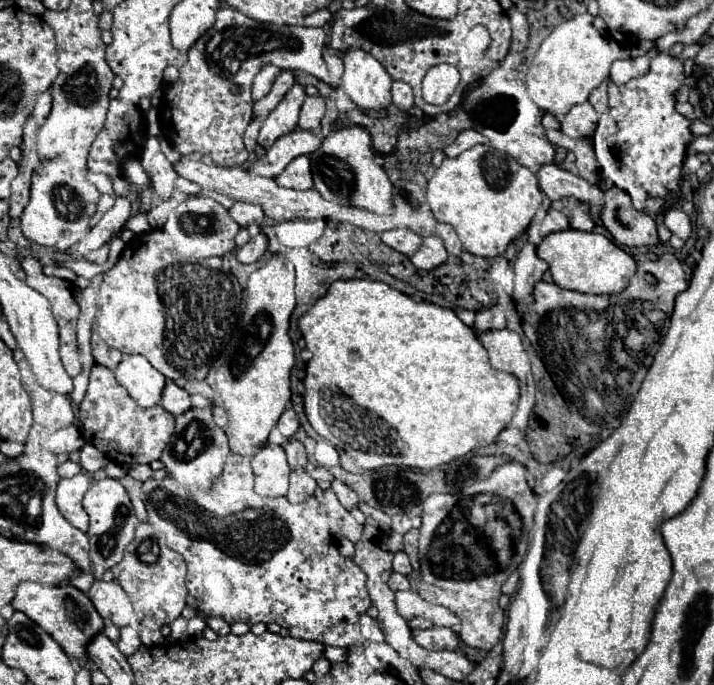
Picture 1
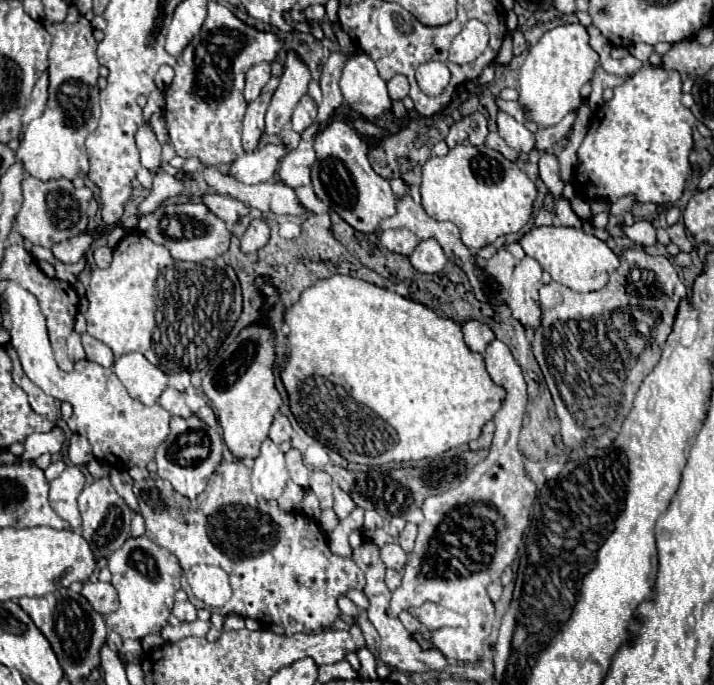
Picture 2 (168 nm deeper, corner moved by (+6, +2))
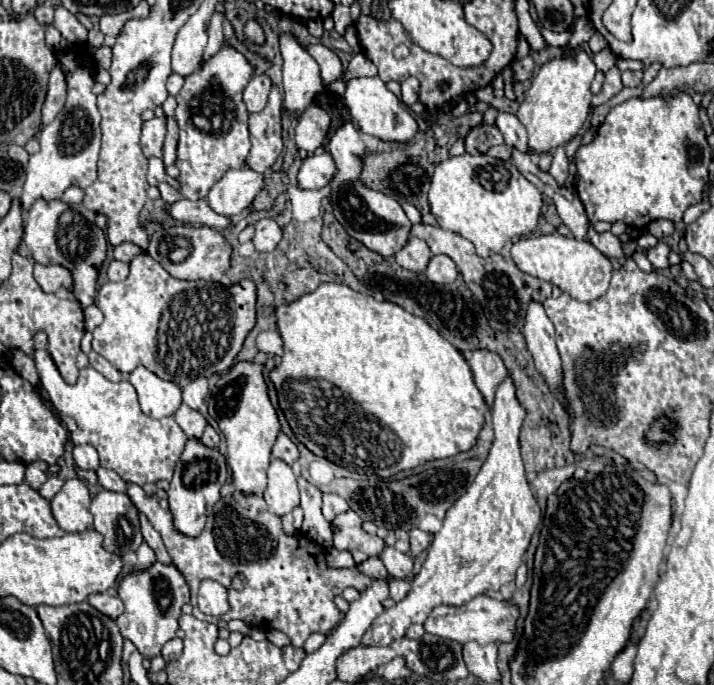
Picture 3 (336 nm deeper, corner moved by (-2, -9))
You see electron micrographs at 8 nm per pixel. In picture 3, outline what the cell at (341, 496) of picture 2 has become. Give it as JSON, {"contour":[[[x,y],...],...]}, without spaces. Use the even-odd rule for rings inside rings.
{"contour":[[[348,510],[332,520],[334,530],[334,548],[338,550],[362,550],[368,556],[380,556],[384,540],[378,536],[366,534],[360,526],[360,516],[354,510]]]}

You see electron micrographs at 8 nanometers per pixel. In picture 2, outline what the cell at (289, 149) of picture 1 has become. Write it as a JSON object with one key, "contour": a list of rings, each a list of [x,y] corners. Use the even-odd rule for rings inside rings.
{"contour":[[[266,145],[252,153],[244,153],[236,161],[232,161],[228,175],[244,185],[256,185],[274,179],[276,167],[286,153],[284,145]]]}

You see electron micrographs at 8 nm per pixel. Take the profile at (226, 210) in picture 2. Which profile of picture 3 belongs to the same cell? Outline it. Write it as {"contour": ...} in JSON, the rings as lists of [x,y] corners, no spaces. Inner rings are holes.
{"contour":[[[178,200],[170,206],[170,216],[180,220],[180,222],[190,222],[190,224],[204,224],[204,226],[212,226],[212,228],[228,228],[230,226],[230,218],[228,216],[220,216],[218,212],[212,212],[212,208],[208,208],[206,200]]]}

